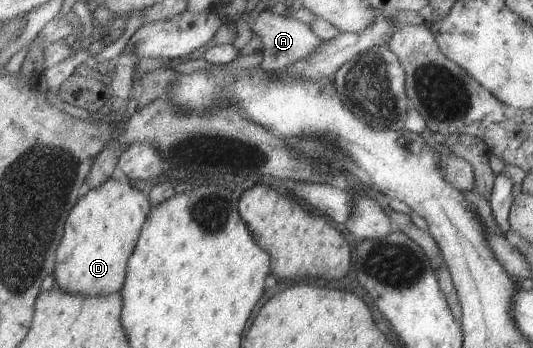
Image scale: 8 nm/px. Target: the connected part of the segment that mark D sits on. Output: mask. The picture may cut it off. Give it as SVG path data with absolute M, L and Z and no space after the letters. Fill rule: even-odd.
M117 175L97 189L86 191L73 207L59 247L55 284L81 295L111 295L125 286L131 255L149 218L152 202L125 178Z

